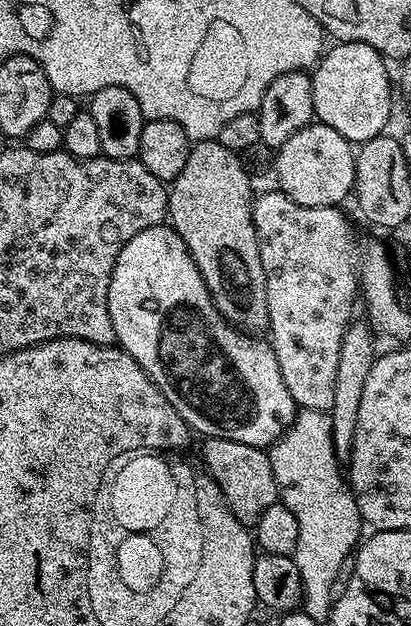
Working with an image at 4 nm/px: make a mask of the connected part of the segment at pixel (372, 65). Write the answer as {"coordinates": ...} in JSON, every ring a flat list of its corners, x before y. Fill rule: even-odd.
{"coordinates":[[336,42,333,47,310,74,314,115,348,142,359,144,374,140,389,129,388,121,392,118,394,82,388,79,389,63,379,50,365,42]]}

